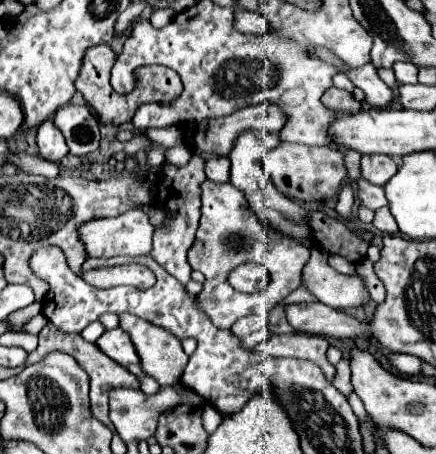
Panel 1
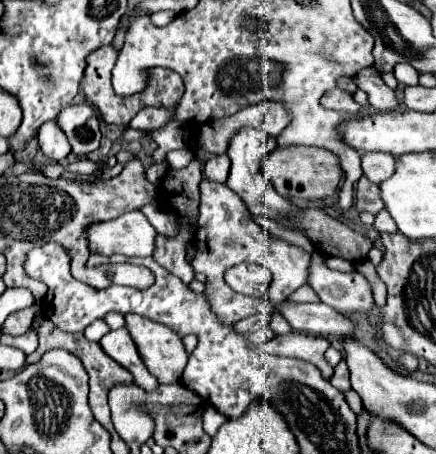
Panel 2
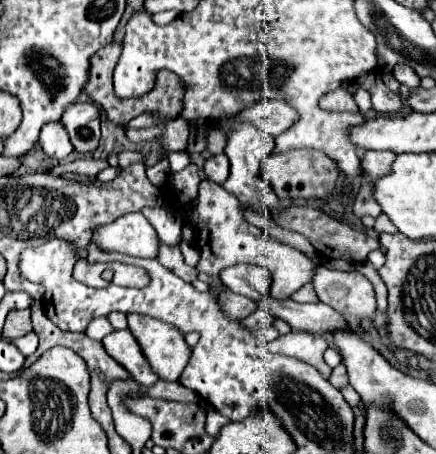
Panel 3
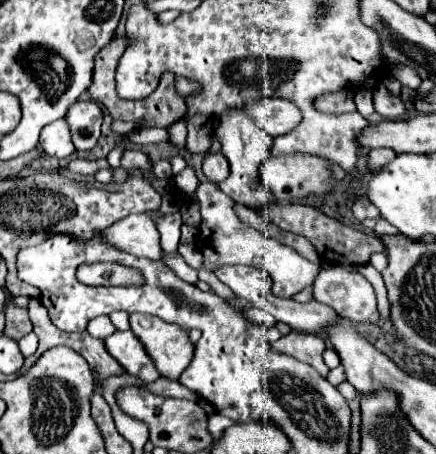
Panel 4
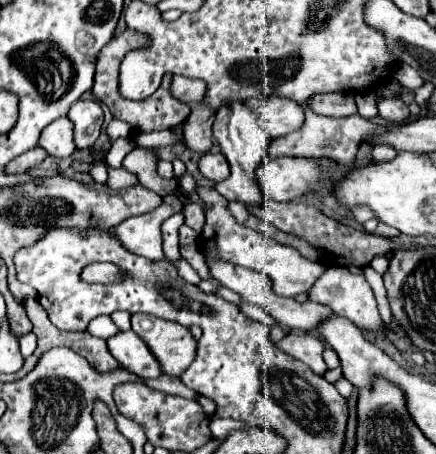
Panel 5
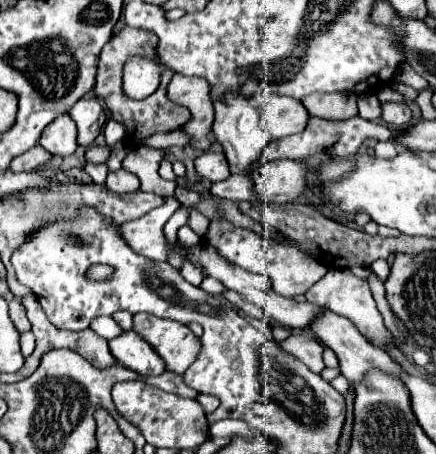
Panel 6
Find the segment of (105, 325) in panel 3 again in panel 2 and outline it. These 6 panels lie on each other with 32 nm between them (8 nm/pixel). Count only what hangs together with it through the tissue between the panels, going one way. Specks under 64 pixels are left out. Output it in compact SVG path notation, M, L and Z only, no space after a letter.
M94 320L86 330L84 330L84 336L86 340L92 340L92 342L98 342L110 328L106 326L104 320Z

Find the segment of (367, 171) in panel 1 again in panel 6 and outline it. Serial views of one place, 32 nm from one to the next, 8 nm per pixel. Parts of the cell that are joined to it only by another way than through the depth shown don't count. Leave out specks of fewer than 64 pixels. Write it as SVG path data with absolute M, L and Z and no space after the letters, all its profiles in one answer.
M378 142L376 148L374 148L374 156L376 156L376 158L390 160L390 158L394 158L396 154L398 154L398 150L396 150L396 146L390 144L390 142Z

